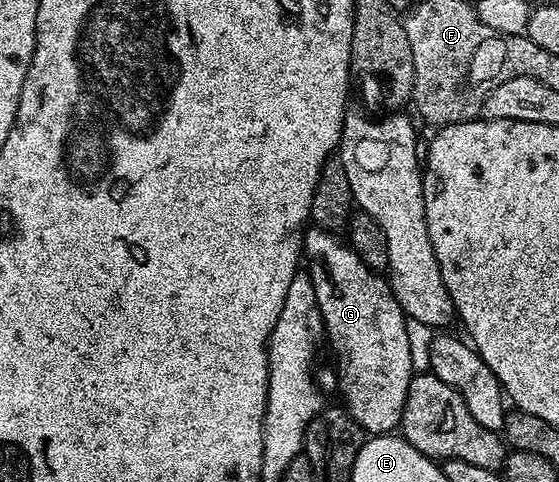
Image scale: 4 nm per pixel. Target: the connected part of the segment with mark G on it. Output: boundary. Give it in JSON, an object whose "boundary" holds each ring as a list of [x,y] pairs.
{"boundary":[[[312,226],[305,231],[302,237],[302,252],[312,265],[306,268],[306,275],[314,282],[314,298],[316,305],[320,311],[320,319],[324,322],[324,336],[326,337],[326,344],[332,347],[332,352],[336,355],[336,364],[334,363],[334,371],[338,381],[338,392],[344,395],[342,401],[343,407],[346,409],[348,415],[354,418],[354,422],[358,422],[358,426],[364,429],[365,433],[372,436],[382,436],[385,434],[392,434],[400,427],[400,419],[402,418],[402,410],[406,406],[406,398],[410,390],[410,382],[414,375],[410,356],[410,338],[407,337],[408,317],[404,315],[402,306],[398,306],[398,298],[392,292],[392,285],[381,273],[373,272],[371,268],[366,266],[366,262],[362,262],[362,258],[358,258],[358,254],[352,247],[350,247],[343,239],[340,240],[331,231],[325,230],[321,227]]]}

